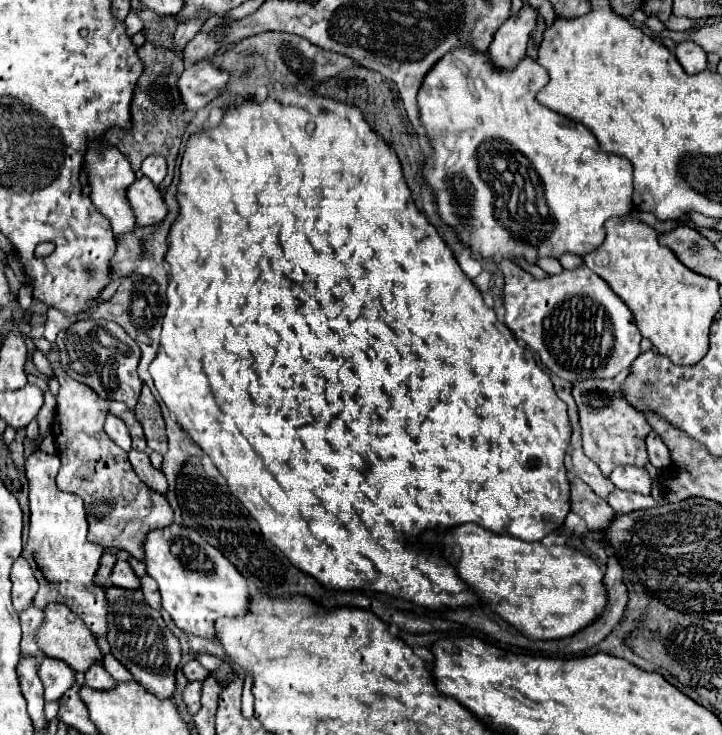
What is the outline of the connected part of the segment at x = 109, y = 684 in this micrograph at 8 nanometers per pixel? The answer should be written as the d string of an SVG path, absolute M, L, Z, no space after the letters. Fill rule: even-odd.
M94 664L94 666L84 674L84 686L96 688L96 690L108 690L108 688L116 688L116 680L104 670L104 666Z

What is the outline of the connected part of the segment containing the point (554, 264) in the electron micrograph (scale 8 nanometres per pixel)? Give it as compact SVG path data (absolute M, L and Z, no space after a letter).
M544 258L544 260L536 260L536 266L540 266L544 272L548 272L548 274L558 274L558 272L562 272L564 268L560 266L560 262L558 260L552 260L552 258Z

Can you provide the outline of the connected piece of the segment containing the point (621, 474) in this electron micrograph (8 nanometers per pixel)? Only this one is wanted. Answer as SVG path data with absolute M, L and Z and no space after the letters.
M618 466L610 474L610 480L616 488L620 490L630 490L638 494L650 494L652 490L652 480L644 468L636 466Z

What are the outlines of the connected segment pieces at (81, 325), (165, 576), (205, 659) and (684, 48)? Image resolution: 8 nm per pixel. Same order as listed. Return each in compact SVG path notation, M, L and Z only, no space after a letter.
M104 320L76 322L68 330L58 334L56 348L60 354L60 364L70 378L94 388L100 398L120 400L130 410L134 410L140 390L144 386L144 382L136 374L136 366L140 362L140 348L118 324Z
M172 524L152 530L144 542L146 572L156 580L162 608L172 616L174 624L186 634L214 638L214 622L220 616L244 616L250 612L250 588L246 578L228 562L228 558L208 546L194 530Z
M196 652L196 660L198 660L204 668L208 668L210 672L218 672L220 666L222 666L222 660L216 658L216 656L212 656L212 654L208 654L208 652Z
M680 42L676 46L676 58L688 74L698 74L706 68L706 54L694 42Z

